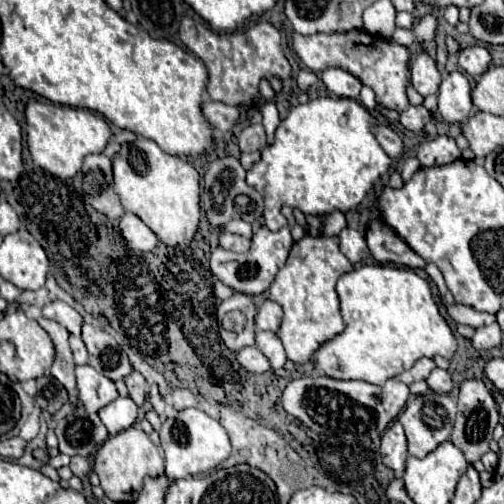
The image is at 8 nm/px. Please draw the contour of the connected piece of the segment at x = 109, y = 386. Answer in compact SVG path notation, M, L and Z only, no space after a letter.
M91 365L75 367L75 377L77 377L77 397L87 413L97 413L107 403L115 401L119 395L115 383L105 375L97 373Z

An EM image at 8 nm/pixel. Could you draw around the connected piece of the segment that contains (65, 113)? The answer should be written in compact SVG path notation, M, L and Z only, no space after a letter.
M29 101L25 109L27 117L27 147L33 163L43 171L59 179L71 179L83 165L83 157L89 153L101 153L111 139L111 129L107 121L91 113L89 109L75 109L55 103Z

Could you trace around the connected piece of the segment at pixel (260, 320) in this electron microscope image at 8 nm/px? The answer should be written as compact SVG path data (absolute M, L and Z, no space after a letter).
M265 301L261 307L259 307L259 313L257 313L257 319L255 319L255 325L263 331L273 331L277 333L279 325L281 325L281 319L283 319L283 309L275 303L275 301Z

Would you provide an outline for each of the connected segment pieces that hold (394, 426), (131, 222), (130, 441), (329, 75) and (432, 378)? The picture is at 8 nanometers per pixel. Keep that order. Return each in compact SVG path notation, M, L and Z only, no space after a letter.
M393 421L385 429L381 437L381 455L383 455L383 463L389 469L393 469L397 477L401 477L405 471L405 459L407 459L407 439L399 421Z
M125 213L119 223L119 231L133 251L153 251L159 243L157 235L133 213Z
M131 427L131 429L121 431L115 437L109 437L103 443L103 447L97 451L93 469L101 479L101 489L105 491L105 495L111 501L133 503L133 501L137 501L137 497L143 489L143 479L159 477L163 473L163 455L151 443L149 435L141 427Z
M327 69L327 71L323 71L321 81L337 97L349 97L349 99L357 99L359 91L363 87L359 79L351 77L351 73L347 73L343 69Z
M435 367L433 371L431 371L431 375L427 377L427 385L429 385L429 389L431 391L435 391L435 393L449 393L451 389L453 389L453 381L451 381L451 375L445 371L445 369L439 369L439 367Z

